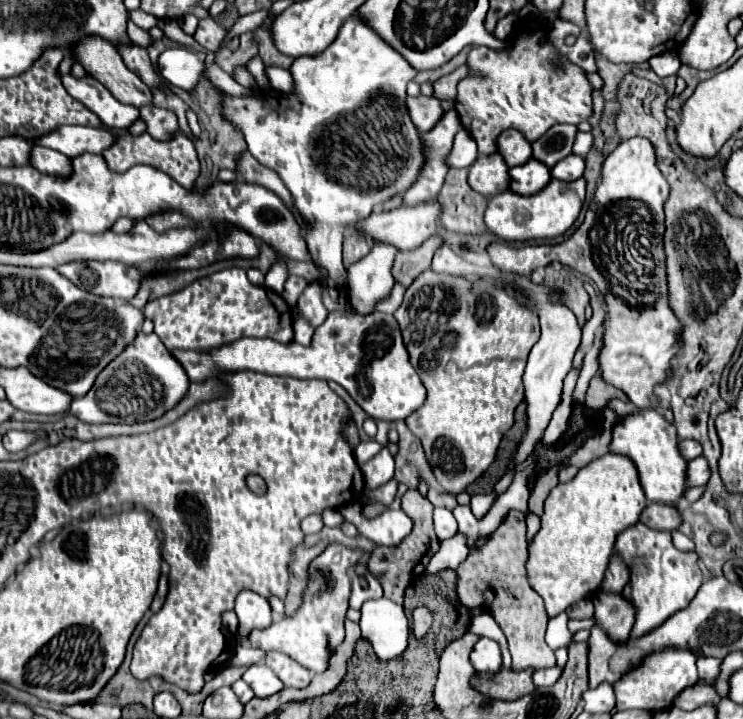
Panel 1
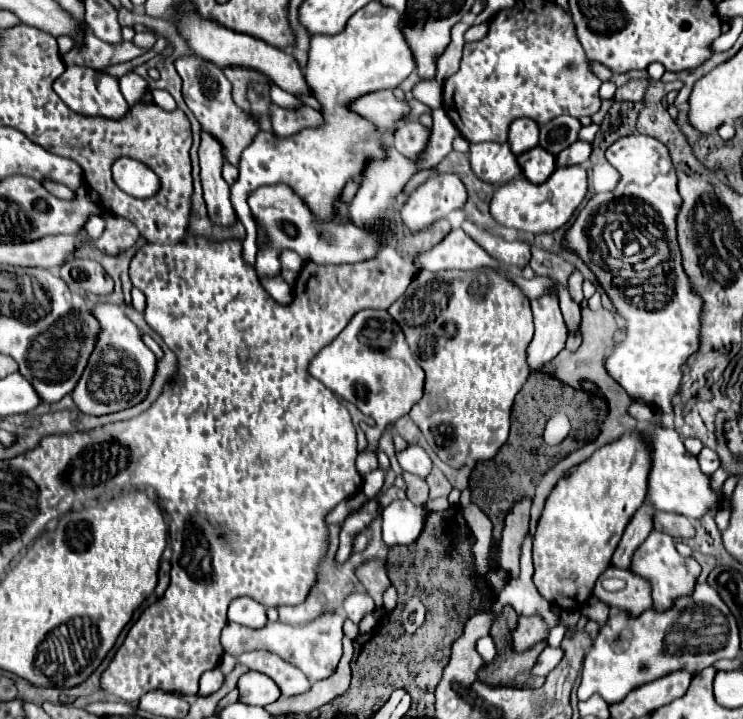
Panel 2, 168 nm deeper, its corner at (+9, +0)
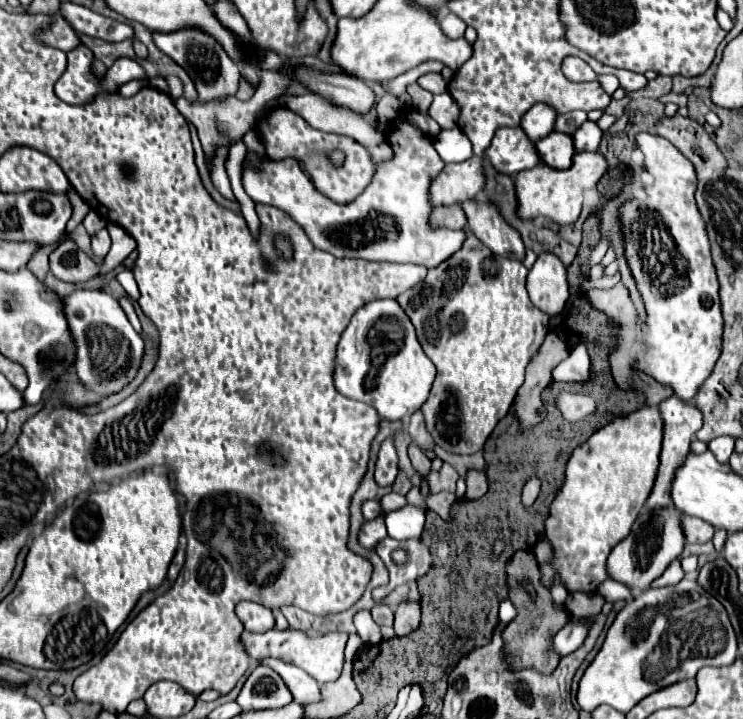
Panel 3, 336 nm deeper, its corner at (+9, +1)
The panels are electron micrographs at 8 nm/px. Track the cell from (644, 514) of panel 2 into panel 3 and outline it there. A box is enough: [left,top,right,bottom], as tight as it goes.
[647,395,703,509]

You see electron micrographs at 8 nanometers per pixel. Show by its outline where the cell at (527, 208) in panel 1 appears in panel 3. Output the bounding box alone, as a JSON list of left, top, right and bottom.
[515,151,609,225]

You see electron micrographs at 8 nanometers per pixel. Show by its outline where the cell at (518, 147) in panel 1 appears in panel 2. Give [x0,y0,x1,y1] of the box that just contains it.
[509,118,539,154]

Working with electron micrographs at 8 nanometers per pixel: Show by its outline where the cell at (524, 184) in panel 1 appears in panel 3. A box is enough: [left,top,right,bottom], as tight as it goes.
[537,131,575,169]

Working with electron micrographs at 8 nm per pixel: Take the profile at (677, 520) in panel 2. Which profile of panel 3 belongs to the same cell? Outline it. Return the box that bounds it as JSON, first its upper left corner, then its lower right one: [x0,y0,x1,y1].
[683,517,715,543]

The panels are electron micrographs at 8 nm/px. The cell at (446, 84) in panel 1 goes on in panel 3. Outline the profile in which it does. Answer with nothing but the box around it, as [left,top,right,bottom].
[407,83,433,113]

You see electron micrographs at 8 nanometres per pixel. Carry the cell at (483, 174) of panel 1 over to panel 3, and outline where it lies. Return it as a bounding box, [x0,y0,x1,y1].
[485,127,541,175]

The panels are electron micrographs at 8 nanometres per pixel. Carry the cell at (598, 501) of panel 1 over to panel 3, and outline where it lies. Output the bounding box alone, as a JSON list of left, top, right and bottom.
[541,405,661,593]

